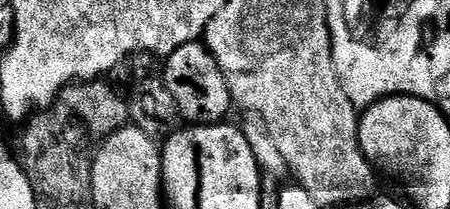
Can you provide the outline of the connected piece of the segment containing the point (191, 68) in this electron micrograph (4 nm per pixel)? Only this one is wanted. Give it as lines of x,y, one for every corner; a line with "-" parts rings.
204,41
183,44
168,55
163,66
163,80
171,88
177,107
186,123
198,126
215,126
226,121
229,109
234,109
233,92
229,80
216,55

